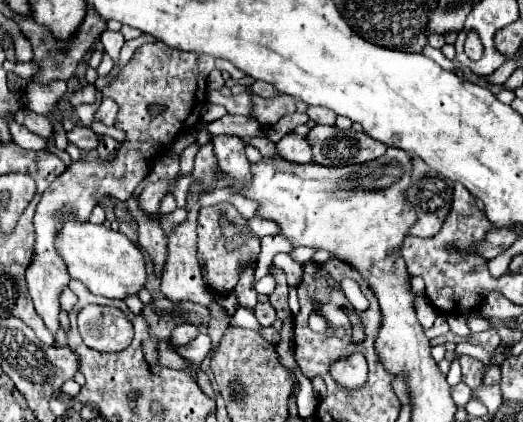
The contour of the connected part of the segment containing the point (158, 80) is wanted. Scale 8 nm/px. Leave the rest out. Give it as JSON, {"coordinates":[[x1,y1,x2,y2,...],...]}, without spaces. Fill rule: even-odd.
{"coordinates":[[162,42,156,44,144,44,142,48,136,50,134,58,130,60,130,64,126,64,120,72,120,76,102,90,104,96,112,98,118,104,118,116,116,116,116,128,126,132,126,142,122,142,120,150,116,152,116,158,106,162,106,160,80,160,80,162,72,162,72,166,58,176,50,188,42,194,40,204,36,208,36,216,34,216,34,228,36,228,36,242,34,242,34,260,30,260,30,268,26,268,26,282,28,282,28,292,34,300,36,312,42,316,44,324,48,326,48,330,52,334,56,334,58,330,58,294,60,290,70,282,70,276,66,272,66,262,62,260,62,256,58,254,54,242,58,236,58,228,62,226,62,220,56,214,74,214,78,222,86,222,96,200,100,196,112,196,120,202,128,200,130,194,134,192,134,188,146,178,146,174,152,170,152,162,158,160,158,154,168,152,172,148,172,144,176,142,176,138,186,132,192,130,200,118,202,118,202,110,206,110,206,78,208,78,210,70,192,70,192,54,190,52,182,52,182,50,174,50,168,48],[150,104,162,104,166,106,166,112,162,112,160,116,152,116,148,112]]}

